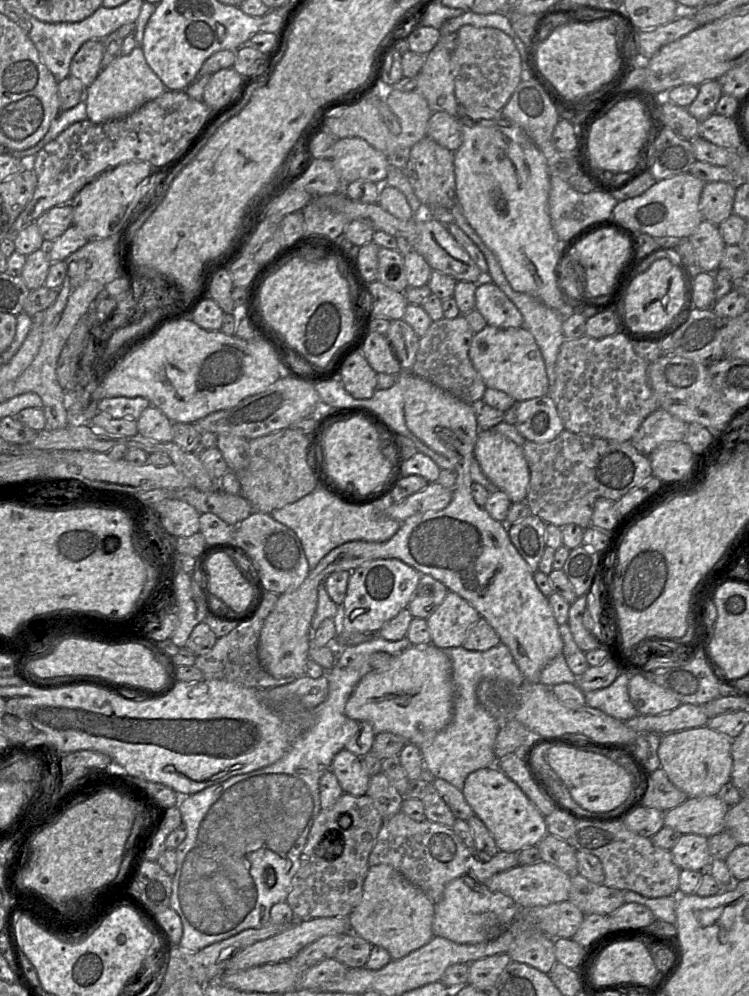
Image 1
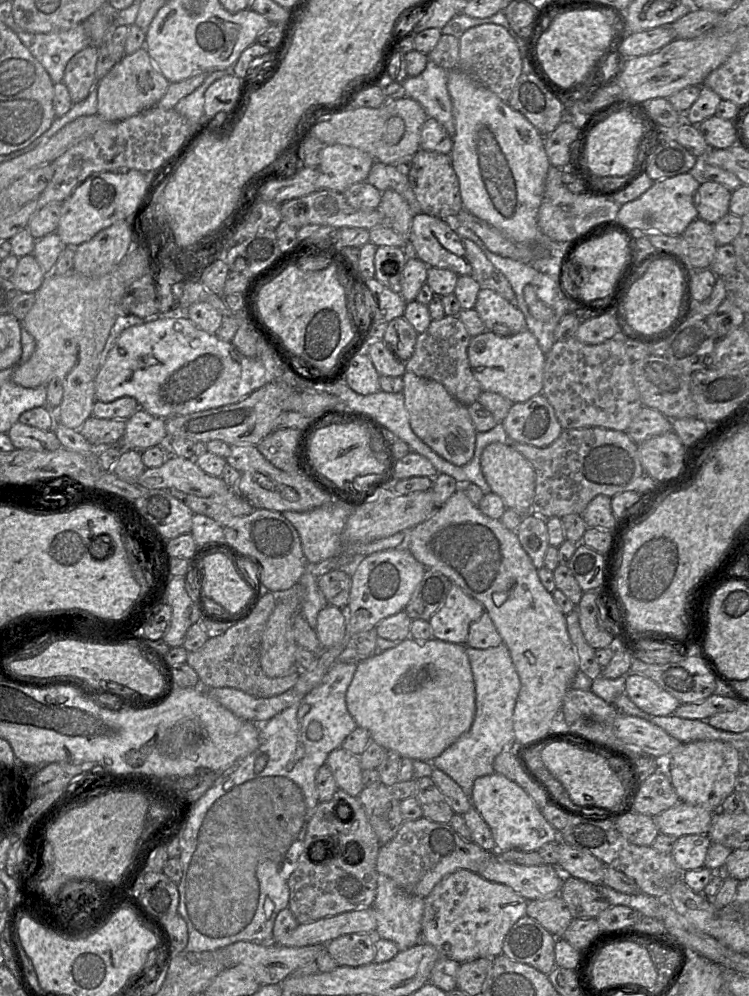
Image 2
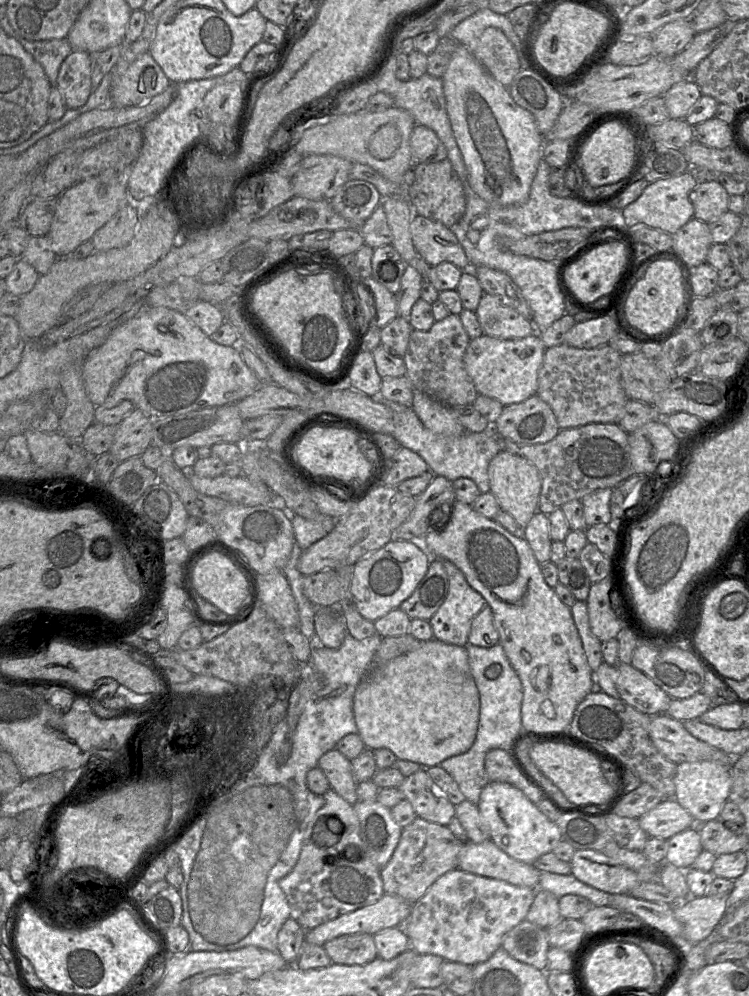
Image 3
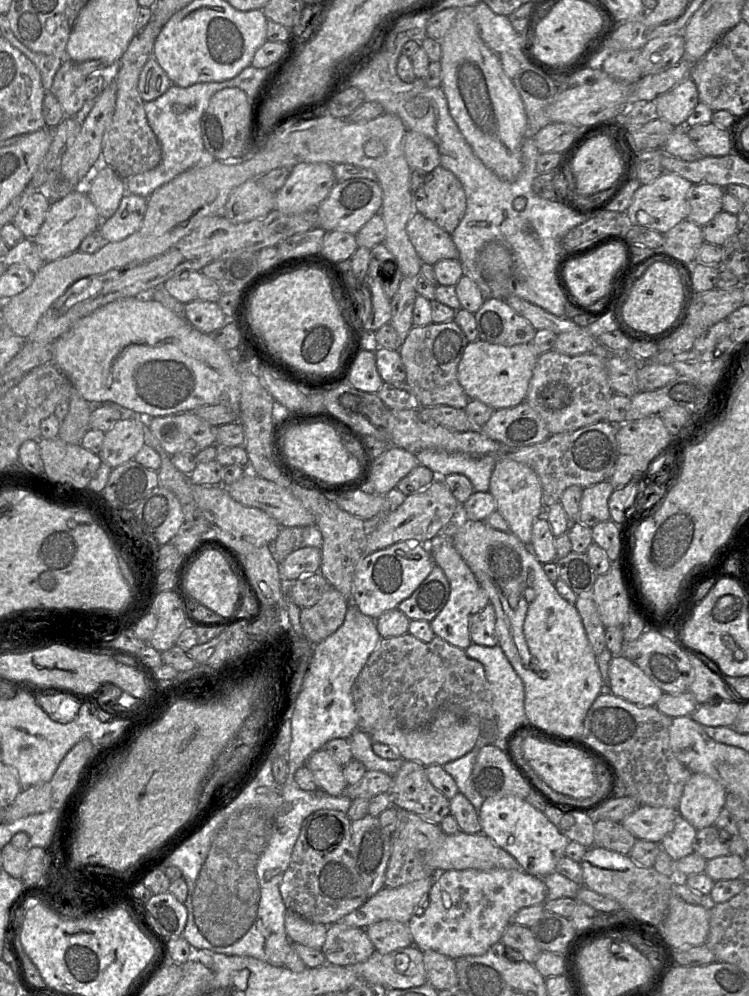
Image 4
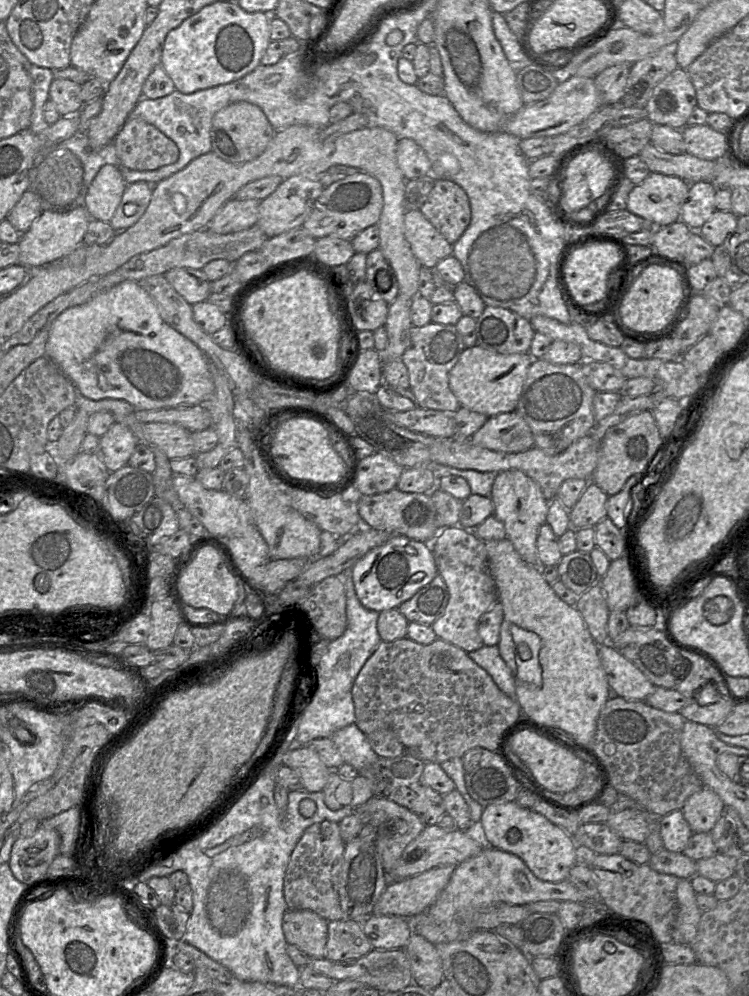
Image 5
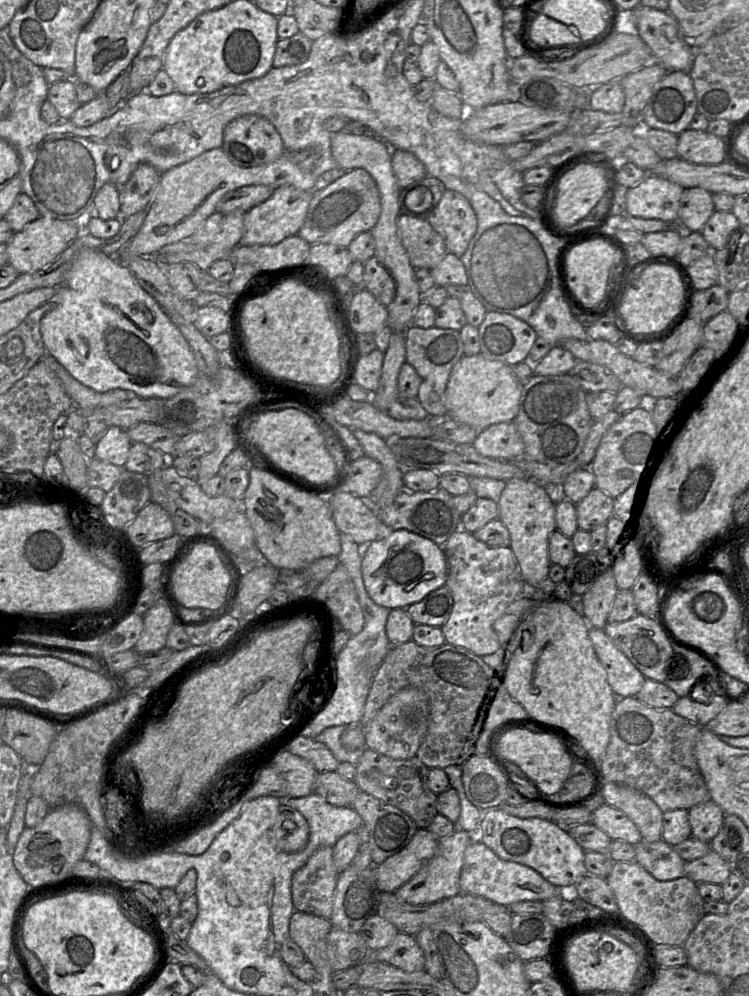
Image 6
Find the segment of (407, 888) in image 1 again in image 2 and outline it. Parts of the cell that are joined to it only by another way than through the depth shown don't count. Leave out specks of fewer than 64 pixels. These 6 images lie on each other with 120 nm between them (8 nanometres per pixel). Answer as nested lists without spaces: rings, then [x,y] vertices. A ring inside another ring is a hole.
[[[378,874],[376,896],[372,904],[376,913],[377,927],[374,935],[394,942],[399,951],[407,950],[421,941],[421,921],[424,898],[403,891],[389,877]]]

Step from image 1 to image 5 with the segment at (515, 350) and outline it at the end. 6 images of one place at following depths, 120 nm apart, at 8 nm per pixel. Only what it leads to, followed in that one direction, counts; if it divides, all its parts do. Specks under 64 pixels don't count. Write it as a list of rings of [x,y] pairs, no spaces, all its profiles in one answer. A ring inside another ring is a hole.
[[[479,345],[466,347],[449,372],[449,386],[461,407],[491,417],[514,411],[533,358],[527,353],[503,354]]]

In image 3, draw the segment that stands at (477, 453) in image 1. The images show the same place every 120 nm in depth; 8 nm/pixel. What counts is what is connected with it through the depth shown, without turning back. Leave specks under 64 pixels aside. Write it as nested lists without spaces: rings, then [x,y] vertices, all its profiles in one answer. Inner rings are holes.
[[[501,450],[489,462],[488,478],[490,492],[495,496],[500,509],[509,513],[524,529],[538,511],[541,492],[541,476],[538,469],[524,457]]]

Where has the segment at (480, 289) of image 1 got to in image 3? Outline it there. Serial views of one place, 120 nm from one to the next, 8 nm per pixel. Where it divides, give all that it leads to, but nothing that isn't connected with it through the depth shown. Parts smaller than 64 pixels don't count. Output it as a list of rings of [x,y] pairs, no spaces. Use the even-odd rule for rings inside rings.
[[[484,293],[475,313],[483,334],[495,338],[516,339],[537,332],[531,320],[504,304],[496,295]]]

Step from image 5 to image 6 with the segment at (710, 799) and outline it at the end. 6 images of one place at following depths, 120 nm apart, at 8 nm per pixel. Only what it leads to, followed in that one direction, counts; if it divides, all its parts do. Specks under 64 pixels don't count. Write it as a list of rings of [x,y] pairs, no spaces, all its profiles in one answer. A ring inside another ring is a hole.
[[[712,800],[693,806],[688,810],[692,837],[711,843],[724,826],[725,817],[725,812]]]

